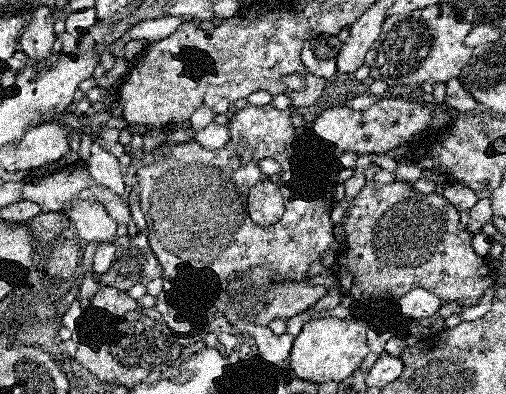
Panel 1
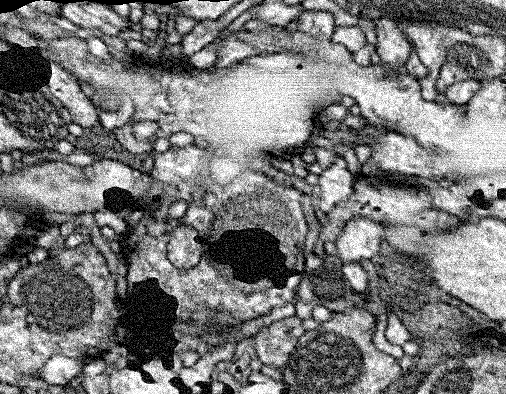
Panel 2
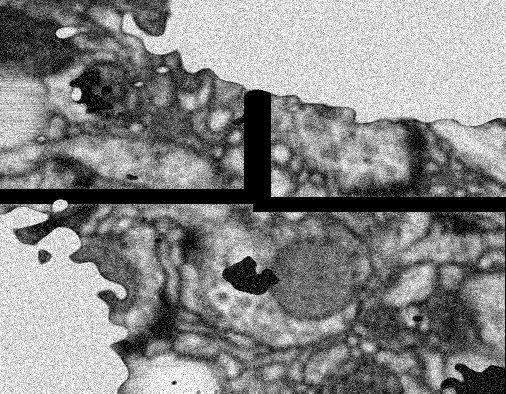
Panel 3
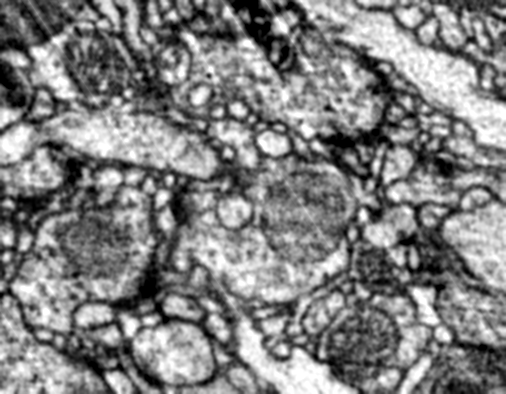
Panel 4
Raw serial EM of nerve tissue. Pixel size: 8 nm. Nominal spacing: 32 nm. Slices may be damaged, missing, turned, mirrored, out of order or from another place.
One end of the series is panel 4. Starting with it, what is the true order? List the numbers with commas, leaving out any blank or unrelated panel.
4, 3, 2, 1

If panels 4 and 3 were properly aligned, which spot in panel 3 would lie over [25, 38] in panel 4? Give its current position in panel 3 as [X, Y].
[42, 69]

